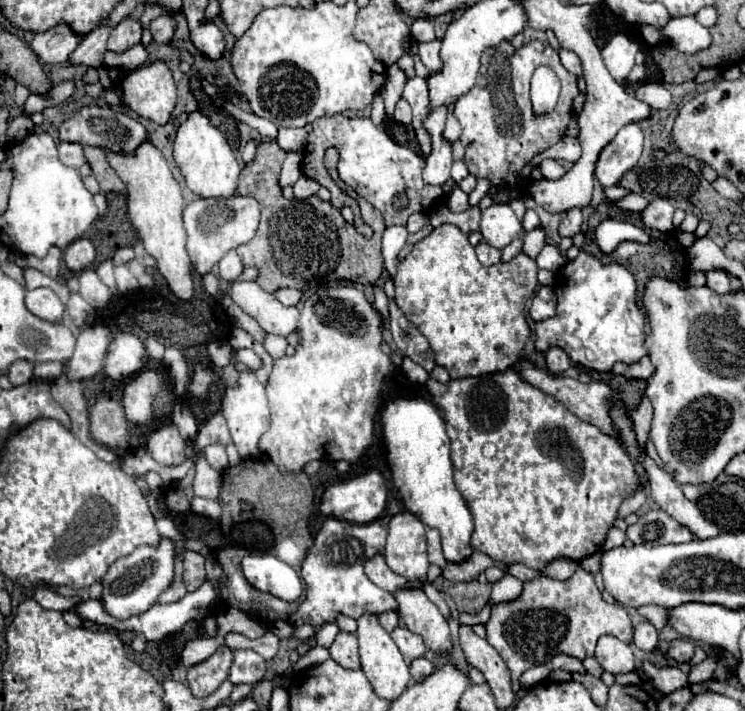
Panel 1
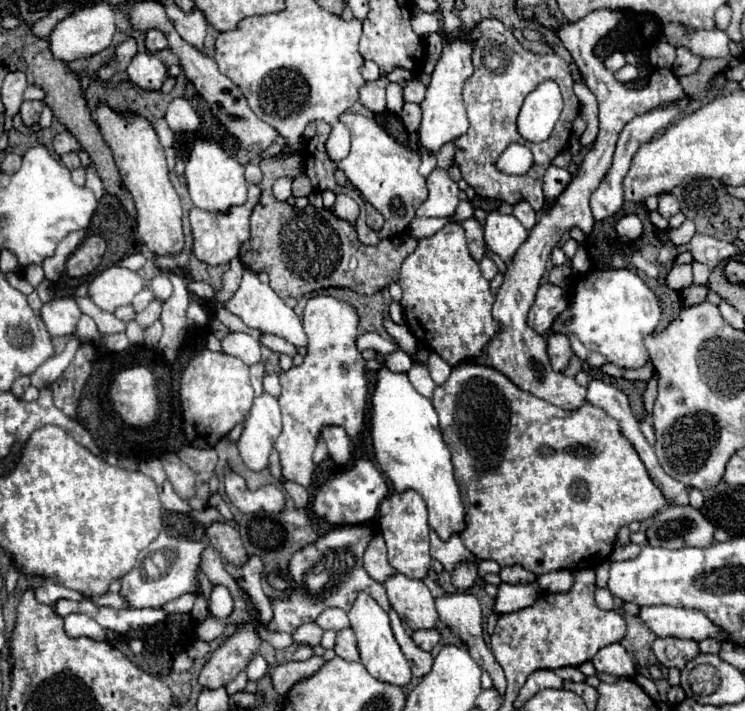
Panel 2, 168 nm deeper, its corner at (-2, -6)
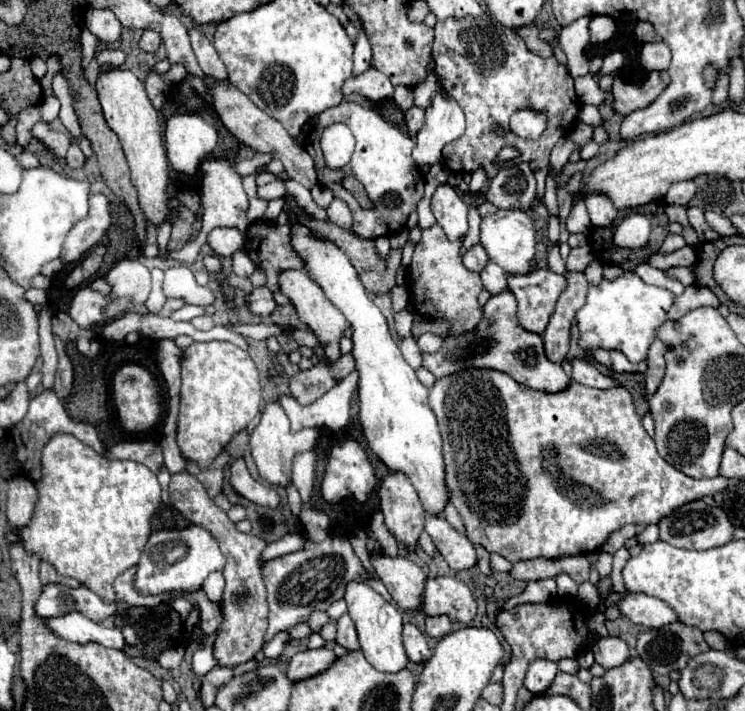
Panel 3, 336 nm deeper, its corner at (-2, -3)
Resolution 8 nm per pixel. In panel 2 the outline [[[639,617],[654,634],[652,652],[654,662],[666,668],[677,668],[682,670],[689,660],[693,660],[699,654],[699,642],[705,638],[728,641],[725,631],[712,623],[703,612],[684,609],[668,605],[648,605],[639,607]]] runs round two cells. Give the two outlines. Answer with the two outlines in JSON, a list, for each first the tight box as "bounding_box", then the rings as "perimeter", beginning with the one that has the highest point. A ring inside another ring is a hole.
[{"bounding_box":[639,605,728,642],"perimeter":[[[668,605],[639,607],[639,617],[656,637],[680,637],[702,642],[705,638],[728,641],[725,631],[712,623],[703,612]]]},{"bounding_box":[652,637,699,670],"perimeter":[[[656,637],[653,640],[652,652],[654,662],[666,668],[682,670],[689,660],[699,654],[699,642],[681,640],[680,637]]]}]

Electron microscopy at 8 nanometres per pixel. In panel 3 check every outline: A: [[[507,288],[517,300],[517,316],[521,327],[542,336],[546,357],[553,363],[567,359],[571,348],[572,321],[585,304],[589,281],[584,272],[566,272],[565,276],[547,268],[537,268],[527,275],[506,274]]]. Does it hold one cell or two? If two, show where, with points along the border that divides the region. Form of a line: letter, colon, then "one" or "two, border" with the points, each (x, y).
A: two, border (565, 276), (565, 288), (554, 305), (542, 335)

